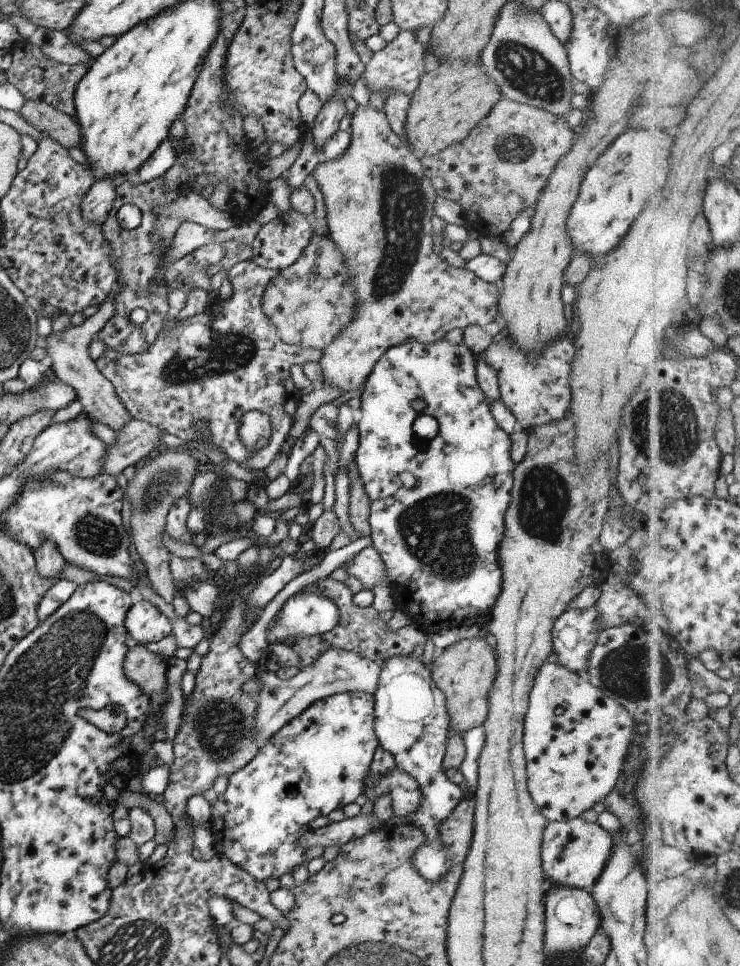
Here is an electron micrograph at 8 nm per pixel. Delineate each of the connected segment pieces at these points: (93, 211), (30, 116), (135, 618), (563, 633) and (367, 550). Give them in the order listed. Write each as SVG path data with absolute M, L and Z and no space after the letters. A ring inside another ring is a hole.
M111 178L97 179L87 189L80 204L81 218L88 223L101 226L115 198L115 182Z
M24 99L17 114L27 124L51 137L64 149L80 148L78 142L81 139L81 129L76 120L54 109L51 105L47 105L45 101Z
M149 601L133 603L124 618L126 634L139 645L159 642L172 632L170 621Z
M593 607L565 609L553 622L550 632L558 663L570 671L586 670L586 660L599 630Z
M373 546L363 548L353 557L353 560L345 562L347 574L359 580L363 588L368 586L372 588L378 582L387 581L384 562Z

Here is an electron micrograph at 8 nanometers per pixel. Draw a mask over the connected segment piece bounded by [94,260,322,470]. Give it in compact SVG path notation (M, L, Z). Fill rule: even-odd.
M252 260L238 262L226 275L232 286L227 298L215 298L201 314L185 317L169 331L159 331L155 342L144 353L126 355L104 348L101 356L94 361L96 369L112 384L117 398L131 418L148 422L163 433L187 441L200 440L200 434L193 428L196 421L203 421L210 433L207 445L217 446L219 451L245 470L264 469L280 452L281 444L293 424L296 403L301 395L290 380L289 367L318 362L322 354L322 351L315 349L285 344L278 337L274 325L263 314L260 307L261 293L277 273L257 266ZM250 410L265 413L270 420L270 439L257 453L249 453L238 437L238 422L242 414Z

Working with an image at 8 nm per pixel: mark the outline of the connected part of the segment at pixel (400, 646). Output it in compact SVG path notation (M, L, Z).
M327 576L317 579L313 585L315 586L315 592L330 599L337 607L338 619L337 624L326 633L308 637L287 637L284 640L284 644L289 646L299 657L299 670L314 663L321 654L332 648L353 651L355 654L381 664L385 659L395 655L409 656L417 644L424 645L427 636L421 626L417 626L412 622L395 632L389 630L387 625L379 619L378 612L375 612L373 608L370 606L363 608L353 604L350 591L343 582L335 581Z

